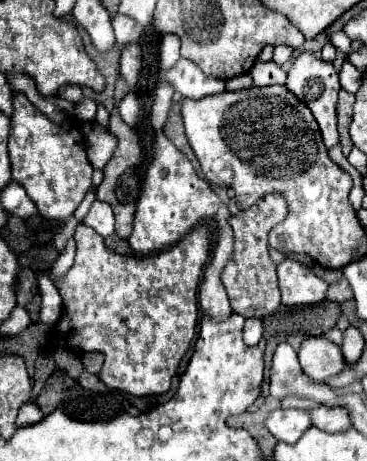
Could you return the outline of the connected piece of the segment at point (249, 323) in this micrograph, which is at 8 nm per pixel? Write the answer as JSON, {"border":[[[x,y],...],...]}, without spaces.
{"border":[[[247,319],[245,321],[245,333],[243,339],[247,345],[257,345],[263,337],[263,323],[259,319]]]}

